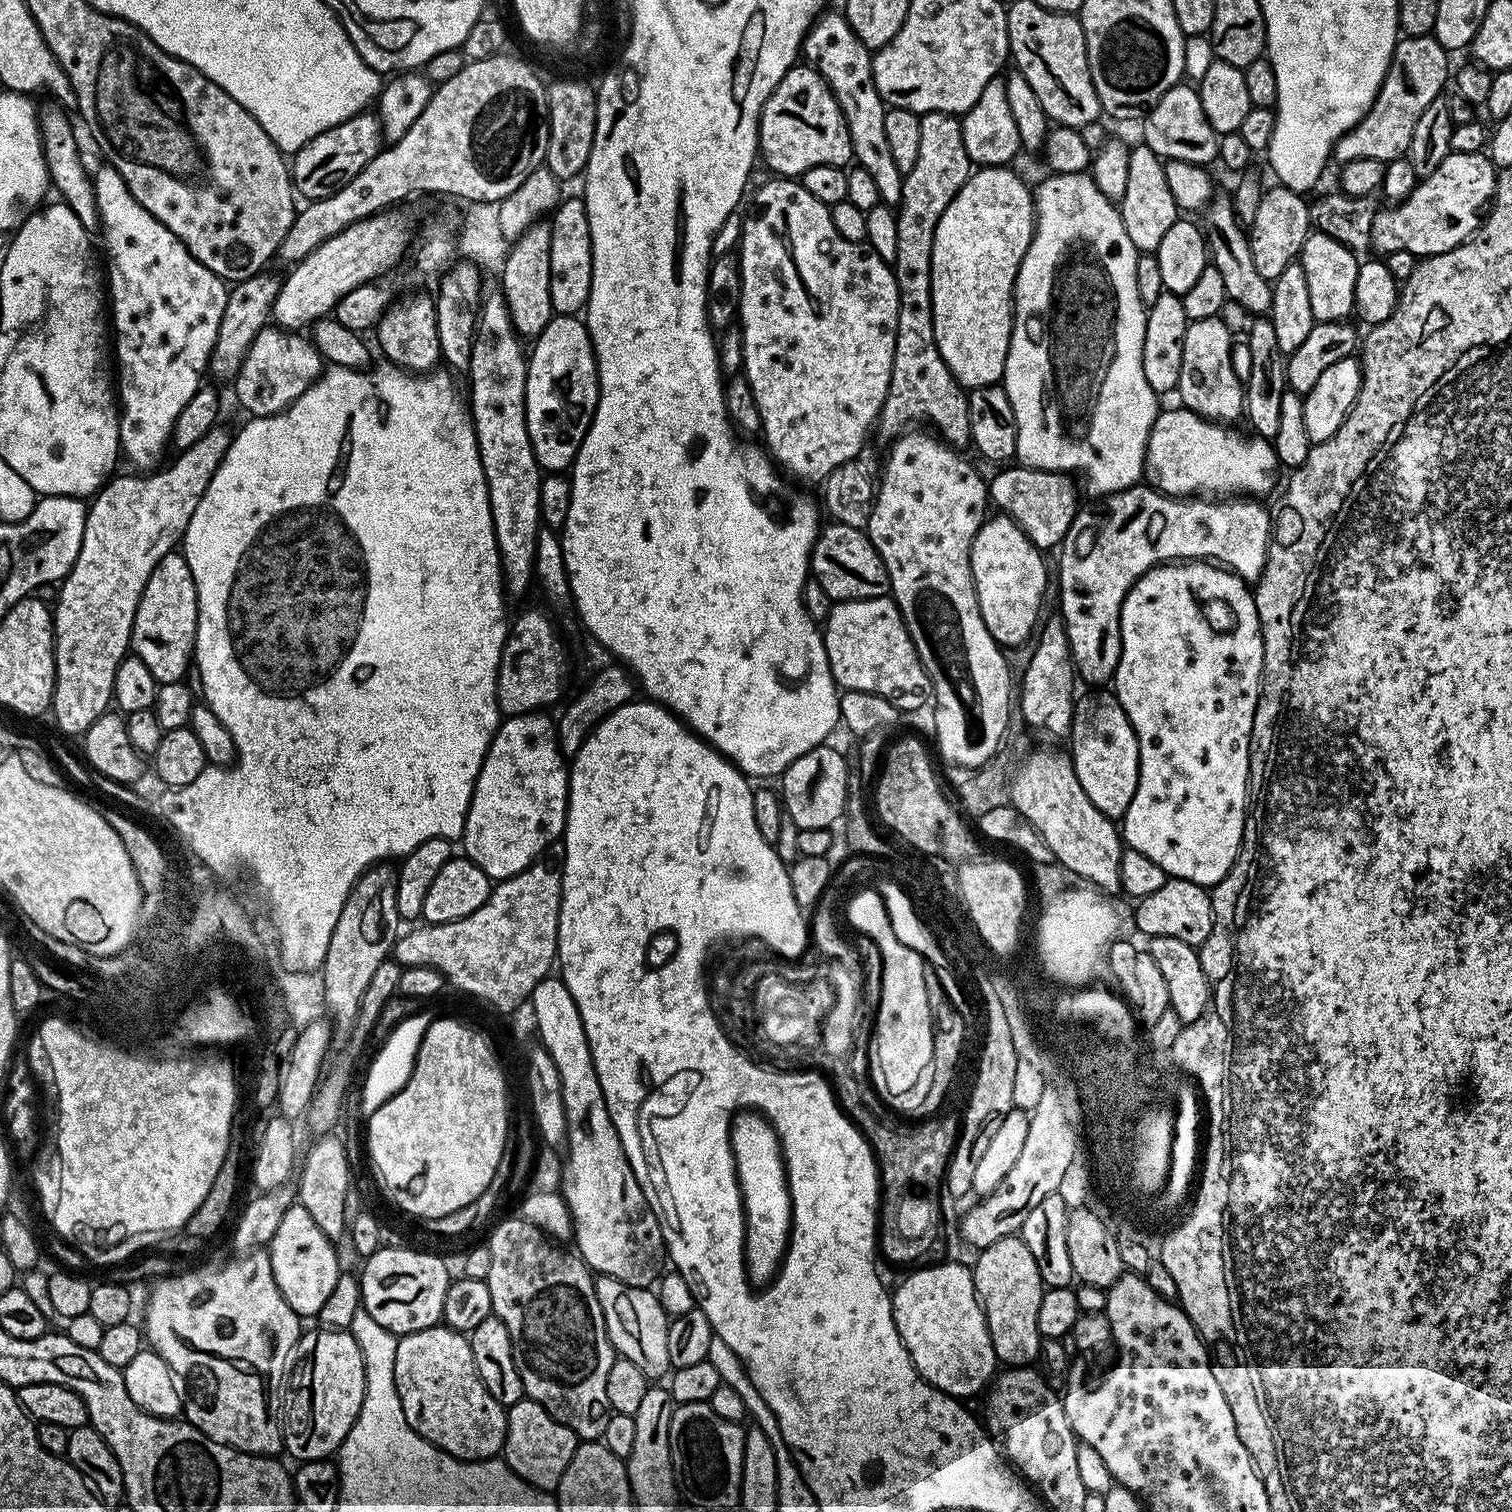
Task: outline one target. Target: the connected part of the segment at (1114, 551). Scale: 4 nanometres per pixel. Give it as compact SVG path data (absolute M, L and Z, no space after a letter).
M1133 486L1101 496L1089 508L1081 507L1059 549L1060 609L1070 642L1075 674L1088 686L1104 686L1116 675L1122 654L1120 615L1126 594L1157 564L1205 560L1215 562L1242 577L1245 582L1260 579L1268 557L1270 512L1256 498L1177 498L1165 496L1155 487Z

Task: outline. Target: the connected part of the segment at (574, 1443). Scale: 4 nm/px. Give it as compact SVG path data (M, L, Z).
M530 1399L519 1400L507 1409L508 1429L502 1449L502 1459L511 1468L515 1476L519 1476L525 1484L545 1493L555 1493L556 1487L562 1482L562 1474L566 1474L566 1466L570 1466L570 1458L574 1458L578 1447L578 1438L562 1422L558 1422L538 1402Z

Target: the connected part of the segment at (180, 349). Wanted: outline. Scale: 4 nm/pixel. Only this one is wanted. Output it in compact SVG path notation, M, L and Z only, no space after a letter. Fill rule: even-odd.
M111 166L103 167L104 168L98 169L97 172L94 172L92 185L94 186L96 205L98 206L98 214L100 215L100 232L102 233L102 237L104 236L104 248L108 251L108 284L106 280L106 288L110 293L110 324L114 329L114 360L118 365L120 447L123 455L125 457L128 455L129 462L137 464L137 466L140 467L137 469L152 470L161 463L159 460L160 455L164 452L164 447L169 447L172 439L172 431L174 430L174 422L178 422L178 414L182 414L182 406L186 406L186 402L190 402L190 398L194 398L196 391L202 387L200 375L205 375L208 367L208 359L210 358L212 347L214 346L214 338L218 338L218 322L222 322L222 310L226 306L228 288L226 287L225 281L215 276L206 266L202 266L197 262L197 260L188 253L184 243L170 230L166 230L166 226L162 226L162 222L158 222L158 218L154 218L154 214L147 212L147 210L136 201L134 194L130 194L130 190L126 186L122 174L118 174L116 168Z

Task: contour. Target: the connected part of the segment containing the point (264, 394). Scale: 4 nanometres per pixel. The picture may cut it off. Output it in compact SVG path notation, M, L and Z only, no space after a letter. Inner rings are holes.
M279 326L266 327L254 338L254 342L240 367L240 373L236 375L234 381L236 400L246 411L252 412L248 414L253 417L277 416L295 402L299 396L306 394L309 386L315 380L319 380L320 373L324 371L325 367L325 361L319 350L307 335L296 330L285 330Z

